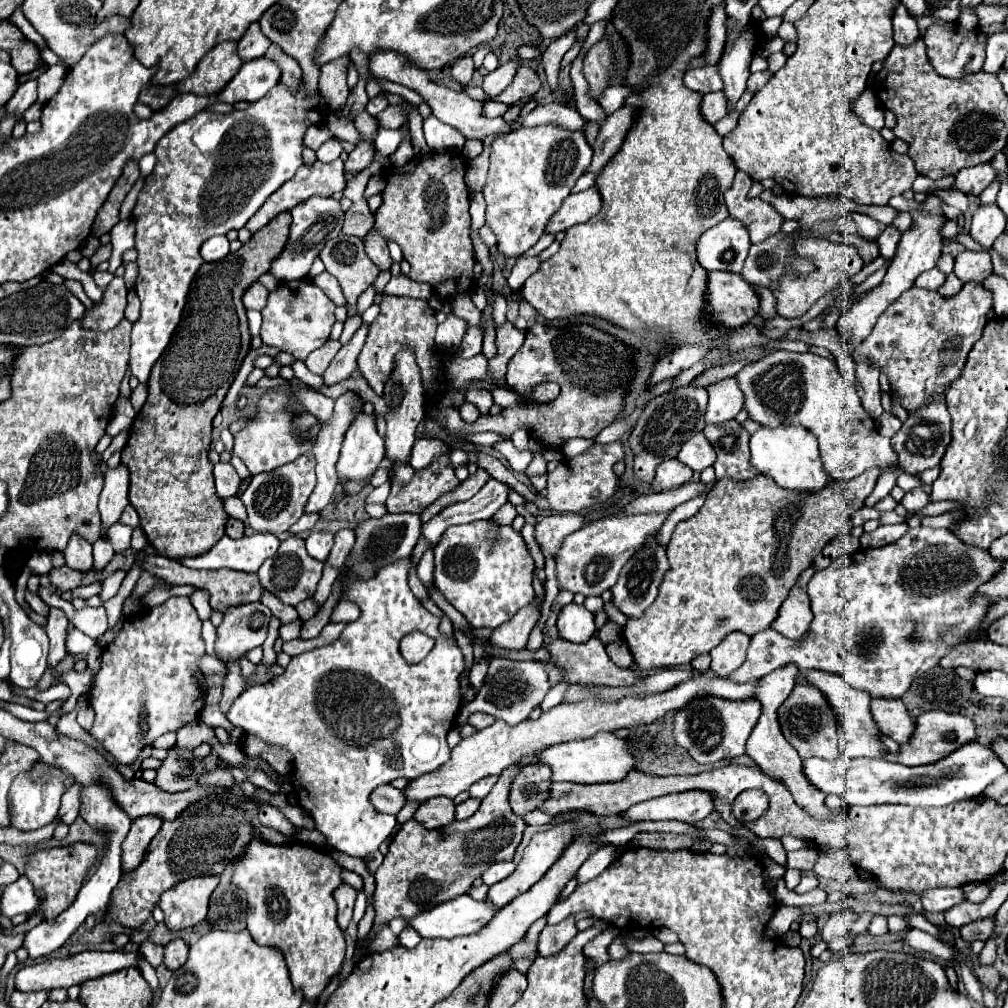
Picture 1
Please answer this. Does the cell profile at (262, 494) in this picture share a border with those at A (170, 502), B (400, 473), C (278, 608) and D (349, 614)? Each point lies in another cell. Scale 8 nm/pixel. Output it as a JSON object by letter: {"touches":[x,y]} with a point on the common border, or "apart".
{"A":"apart","B":"apart","C":"apart","D":"apart"}

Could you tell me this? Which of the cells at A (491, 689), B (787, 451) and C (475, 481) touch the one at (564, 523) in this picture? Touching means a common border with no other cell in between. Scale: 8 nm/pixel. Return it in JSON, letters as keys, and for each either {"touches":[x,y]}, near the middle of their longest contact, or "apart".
{"A":"apart","B":"apart","C":"apart"}

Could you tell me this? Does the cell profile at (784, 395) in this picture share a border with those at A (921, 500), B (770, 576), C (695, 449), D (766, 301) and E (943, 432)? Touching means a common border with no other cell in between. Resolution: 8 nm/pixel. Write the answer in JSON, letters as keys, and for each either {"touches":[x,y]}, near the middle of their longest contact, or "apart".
{"A":{"touches":[914,488]},"B":{"touches":[857,476]},"C":"apart","D":"apart","E":{"touches":[898,460]}}

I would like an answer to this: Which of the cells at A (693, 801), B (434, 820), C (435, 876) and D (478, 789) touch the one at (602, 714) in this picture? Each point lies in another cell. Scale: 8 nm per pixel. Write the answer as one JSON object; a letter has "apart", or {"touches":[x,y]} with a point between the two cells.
{"A":"apart","B":{"touches":[436,797]},"C":{"touches":[517,761]},"D":{"touches":[480,779]}}

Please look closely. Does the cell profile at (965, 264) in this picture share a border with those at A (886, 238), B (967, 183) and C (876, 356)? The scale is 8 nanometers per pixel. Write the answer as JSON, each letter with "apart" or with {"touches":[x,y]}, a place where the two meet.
{"A":"apart","B":"apart","C":{"touches":[971,281]}}

